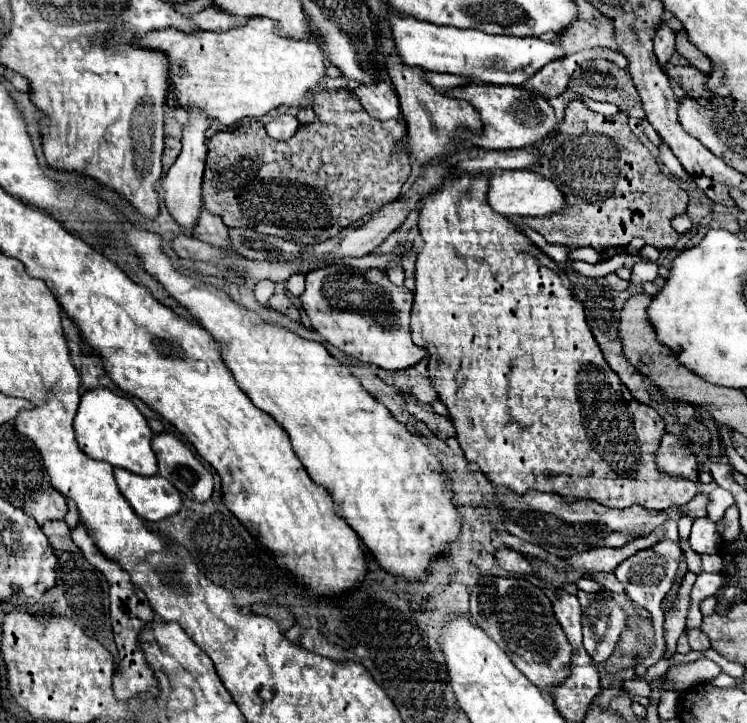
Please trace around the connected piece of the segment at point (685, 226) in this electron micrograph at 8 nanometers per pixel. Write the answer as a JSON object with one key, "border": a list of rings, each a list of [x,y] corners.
{"border":[[[684,213],[684,215],[678,215],[678,217],[672,217],[672,227],[682,235],[682,233],[686,233],[686,231],[690,231],[690,227],[692,227],[692,221],[690,221],[690,217]]]}

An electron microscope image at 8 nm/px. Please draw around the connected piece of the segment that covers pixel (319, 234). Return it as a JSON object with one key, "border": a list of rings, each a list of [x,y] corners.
{"border":[[[324,89],[320,93],[312,95],[312,109],[316,113],[314,121],[310,123],[302,123],[298,127],[298,131],[288,139],[288,141],[276,141],[272,137],[268,137],[264,123],[254,121],[248,125],[240,125],[232,131],[220,131],[216,135],[212,135],[208,139],[208,159],[206,159],[206,169],[204,169],[204,183],[202,183],[202,193],[204,193],[204,207],[212,213],[218,215],[226,227],[244,227],[244,229],[254,229],[266,235],[276,235],[282,239],[292,239],[294,243],[304,243],[304,245],[314,245],[318,241],[326,241],[330,237],[334,237],[338,231],[350,227],[352,223],[356,223],[358,219],[362,219],[368,213],[374,213],[378,209],[382,209],[384,205],[388,205],[390,201],[396,201],[400,197],[400,187],[404,185],[404,181],[410,177],[410,159],[406,155],[404,149],[400,149],[402,139],[406,137],[406,123],[404,119],[388,119],[388,121],[380,121],[370,117],[364,107],[360,105],[360,101],[356,101],[356,97],[352,97],[348,91],[340,89]]]}

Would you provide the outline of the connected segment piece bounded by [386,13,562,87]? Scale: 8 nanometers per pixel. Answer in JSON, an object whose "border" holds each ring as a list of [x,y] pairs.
{"border":[[[390,13],[386,19],[392,31],[396,55],[400,57],[400,61],[408,67],[420,67],[424,71],[452,73],[480,83],[520,87],[546,63],[562,57],[562,49],[556,43],[542,41],[536,37],[488,35],[476,29],[440,27],[428,21],[418,21],[414,17],[400,17],[394,13]]]}

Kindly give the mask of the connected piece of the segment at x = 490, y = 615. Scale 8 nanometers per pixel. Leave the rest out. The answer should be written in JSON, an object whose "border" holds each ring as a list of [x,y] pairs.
{"border":[[[482,577],[472,587],[470,615],[474,623],[498,643],[512,663],[534,683],[542,693],[552,695],[554,687],[570,677],[572,645],[568,643],[554,611],[552,601],[542,589],[526,579]]]}

